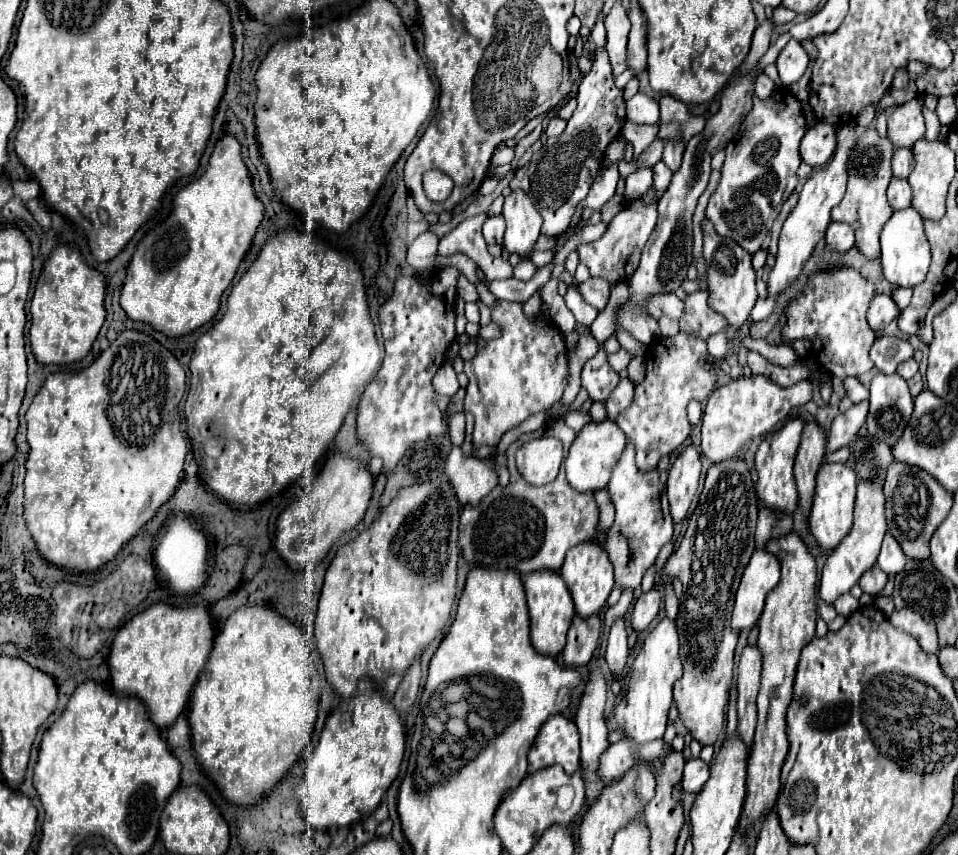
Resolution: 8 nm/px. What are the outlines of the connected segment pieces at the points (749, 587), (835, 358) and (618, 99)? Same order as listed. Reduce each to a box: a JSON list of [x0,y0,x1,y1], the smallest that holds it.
[[731,550,779,630],[781,266,877,380],[511,48,625,238]]

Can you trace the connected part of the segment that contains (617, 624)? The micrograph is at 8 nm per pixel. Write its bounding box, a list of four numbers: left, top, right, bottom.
[605,616,629,676]

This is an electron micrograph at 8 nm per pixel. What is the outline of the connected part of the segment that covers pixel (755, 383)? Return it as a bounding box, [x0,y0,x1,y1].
[701,374,809,462]

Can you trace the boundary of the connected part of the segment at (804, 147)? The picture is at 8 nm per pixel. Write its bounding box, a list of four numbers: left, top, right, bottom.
[801,122,835,166]

